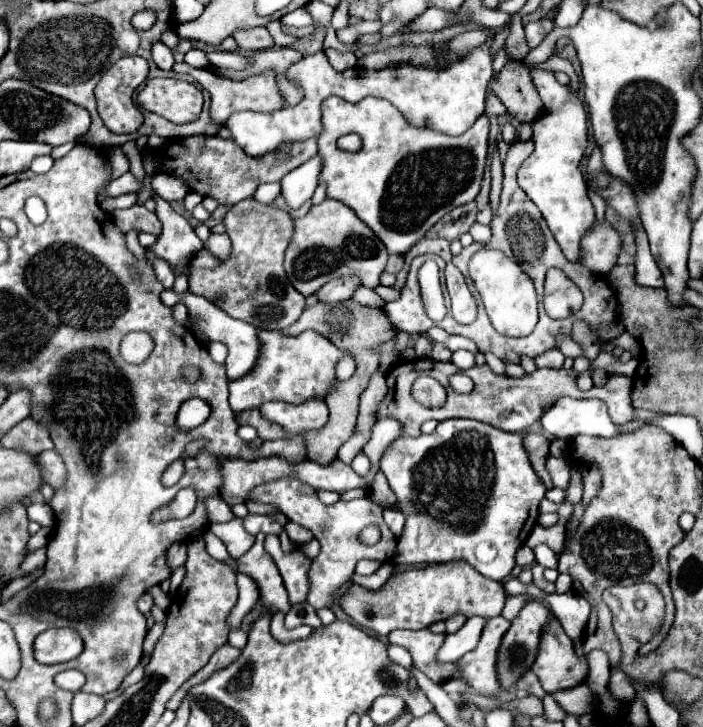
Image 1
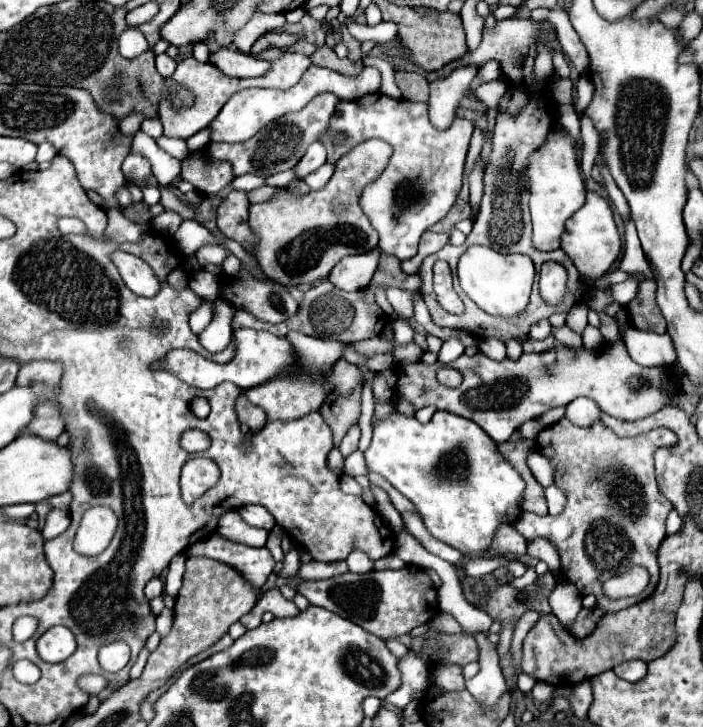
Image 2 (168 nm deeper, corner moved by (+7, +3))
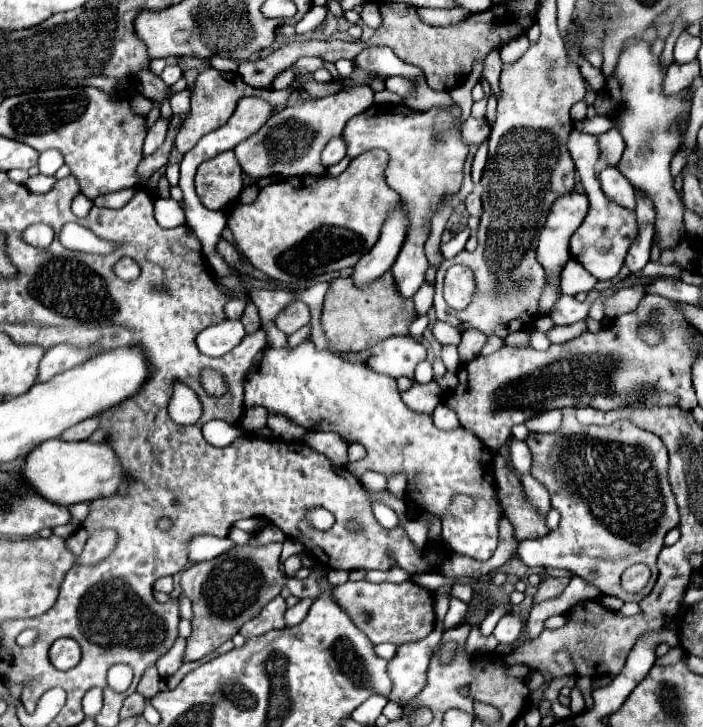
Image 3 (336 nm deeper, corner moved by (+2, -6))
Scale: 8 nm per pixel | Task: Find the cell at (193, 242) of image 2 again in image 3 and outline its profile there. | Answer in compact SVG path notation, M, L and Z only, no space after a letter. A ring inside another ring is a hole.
M368 150L364 154L360 154L358 158L352 158L350 166L336 178L330 178L330 176L300 176L300 178L294 178L294 180L282 180L278 184L272 184L272 186L266 186L260 190L258 194L258 200L254 204L238 204L232 214L230 214L230 228L232 228L232 234L234 234L234 240L236 240L236 246L238 250L258 268L262 270L264 274L268 274L272 280L278 280L282 284L288 284L288 286L298 286L298 288L304 288L304 284L310 280L310 286L312 286L312 280L316 276L320 276L320 268L322 268L322 274L326 272L348 272L354 262L358 262L358 258L362 258L366 252L370 252L374 248L374 244L378 242L380 238L380 232L382 232L382 226L386 222L386 216L390 216L390 210L398 204L400 196L390 190L390 186L386 184L386 166L388 166L388 160L390 160L390 154L384 152L384 150Z

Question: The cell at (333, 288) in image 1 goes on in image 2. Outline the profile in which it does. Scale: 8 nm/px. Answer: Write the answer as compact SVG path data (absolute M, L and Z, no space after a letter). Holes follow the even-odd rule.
M375 247L369 253L361 253L361 255L351 255L341 259L333 271L329 273L329 281L343 289L343 291L359 291L365 289L373 277L373 273L377 271L379 265L379 255L381 249Z

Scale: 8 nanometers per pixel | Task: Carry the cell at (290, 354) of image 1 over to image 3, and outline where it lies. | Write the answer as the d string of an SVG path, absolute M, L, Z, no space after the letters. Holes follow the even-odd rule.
M268 414L268 428L272 430L274 438L280 440L302 440L306 434L306 428L292 420L282 418L280 414Z

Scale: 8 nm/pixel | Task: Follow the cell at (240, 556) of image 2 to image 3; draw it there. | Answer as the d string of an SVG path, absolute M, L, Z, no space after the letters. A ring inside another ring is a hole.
M198 536L188 544L188 558L192 564L214 560L226 552L230 552L236 544L226 536L226 538L216 538L216 536Z

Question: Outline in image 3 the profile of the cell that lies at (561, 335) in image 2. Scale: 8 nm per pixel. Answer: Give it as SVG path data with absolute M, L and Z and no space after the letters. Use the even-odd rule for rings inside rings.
M580 320L580 322L568 324L568 326L554 326L546 336L550 338L552 344L564 344L564 342L570 342L570 340L582 336L584 332L588 332L588 326L586 326L586 320Z

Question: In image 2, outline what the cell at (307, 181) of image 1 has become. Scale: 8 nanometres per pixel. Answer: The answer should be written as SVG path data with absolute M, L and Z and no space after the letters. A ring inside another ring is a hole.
M313 143L309 149L307 149L307 153L305 153L305 157L297 163L297 167L295 167L295 171L297 171L297 177L299 179L305 179L305 175L309 175L311 171L315 171L315 169L319 169L323 163L325 163L325 145L323 143Z

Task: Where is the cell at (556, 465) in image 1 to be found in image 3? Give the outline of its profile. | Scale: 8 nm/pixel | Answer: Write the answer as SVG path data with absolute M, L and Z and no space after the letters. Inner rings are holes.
M522 474L520 480L522 480L524 492L526 492L526 496L530 496L532 504L534 504L538 510L542 510L544 514L548 514L548 510L550 510L550 494L548 494L548 490L544 488L544 484L538 482L532 474Z

